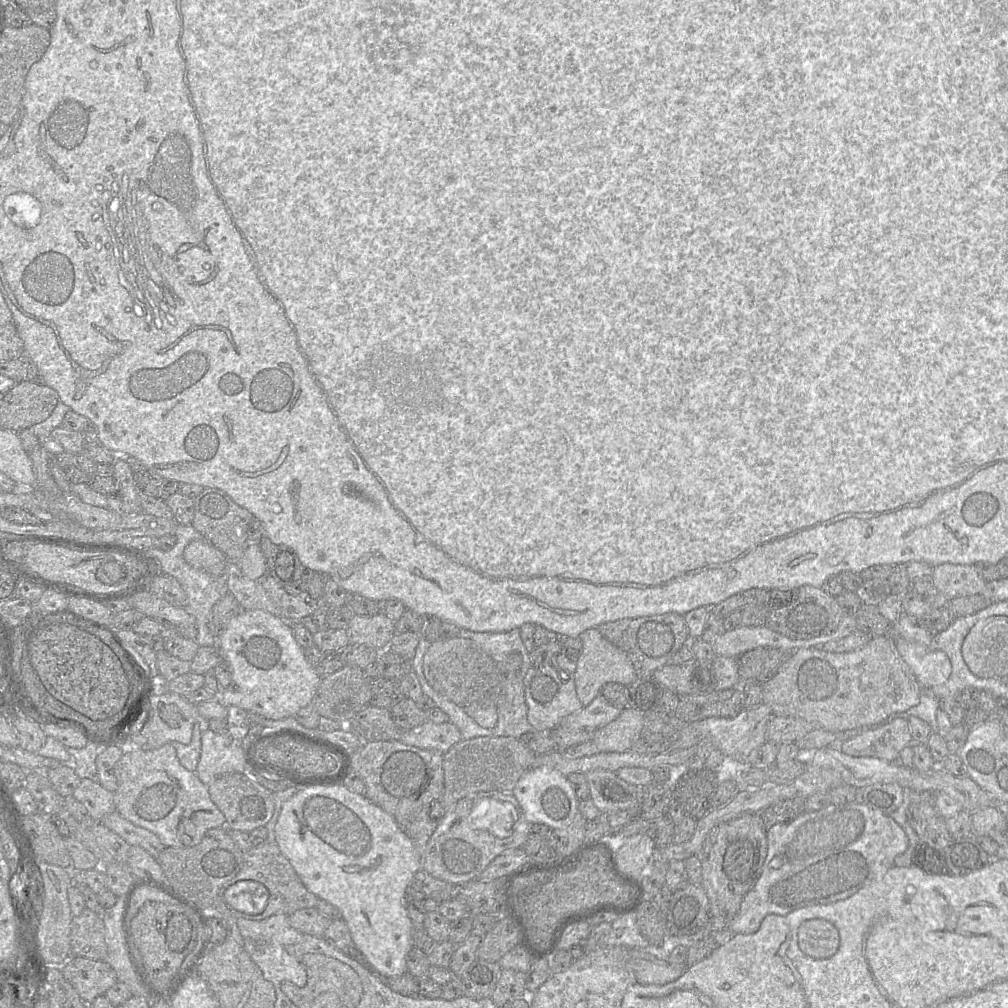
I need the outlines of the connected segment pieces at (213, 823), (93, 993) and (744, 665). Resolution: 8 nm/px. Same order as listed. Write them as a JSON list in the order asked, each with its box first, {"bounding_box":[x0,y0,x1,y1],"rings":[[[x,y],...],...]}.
[{"bounding_box":[114,743,226,846],"rings":[[[166,743],[155,750],[126,749],[114,769],[117,782],[114,792],[115,811],[135,825],[153,832],[164,846],[195,846],[208,830],[226,827],[224,814],[211,800],[208,786],[199,779],[196,772],[187,770],[180,764],[172,744]]]},{"bounding_box":[61,957,117,1004],"rings":[[[70,957],[61,966],[61,971],[86,1004],[91,1004],[96,997],[105,995],[117,982],[114,969],[106,961]]]},{"bounding_box":[737,647,793,685],"rings":[[[758,647],[741,654],[737,658],[740,680],[763,685],[775,675],[793,652],[772,647]]]}]

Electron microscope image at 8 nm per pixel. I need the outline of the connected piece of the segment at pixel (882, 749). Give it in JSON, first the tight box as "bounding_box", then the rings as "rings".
{"bounding_box":[836,718,911,762],"rings":[[[896,718],[836,745],[839,745],[840,751],[852,757],[872,757],[894,762],[901,750],[911,744],[908,719]]]}

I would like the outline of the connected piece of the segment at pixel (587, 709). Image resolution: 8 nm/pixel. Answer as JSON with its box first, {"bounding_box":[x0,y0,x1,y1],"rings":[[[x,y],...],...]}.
{"bounding_box":[559,693,622,729],"rings":[[[600,693],[580,710],[566,716],[559,723],[563,728],[599,729],[616,719],[622,709],[609,703]]]}

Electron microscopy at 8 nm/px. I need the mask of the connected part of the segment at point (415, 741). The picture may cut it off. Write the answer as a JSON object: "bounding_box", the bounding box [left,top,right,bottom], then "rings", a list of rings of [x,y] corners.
{"bounding_box":[399,720,461,753],"rings":[[[427,720],[419,727],[401,730],[399,740],[421,749],[445,753],[461,739],[458,727],[450,721],[434,723]]]}

